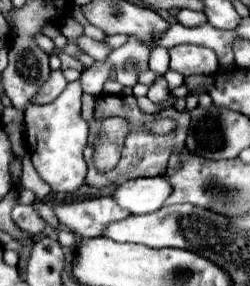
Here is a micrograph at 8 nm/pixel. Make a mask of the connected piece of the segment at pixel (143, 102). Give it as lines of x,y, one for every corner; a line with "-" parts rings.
171,95
166,102
162,104
154,104
146,96
136,98
139,108
147,114
155,114
166,108
172,107
174,105
175,99
176,98

